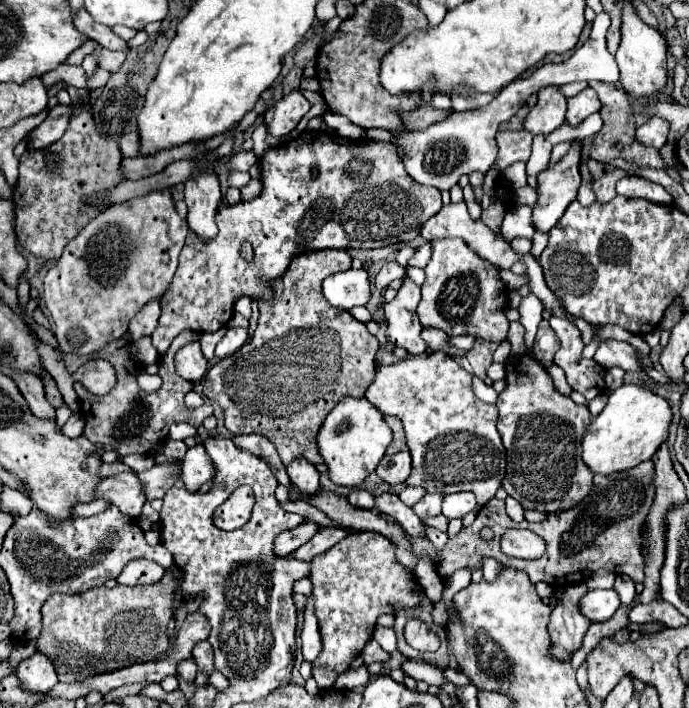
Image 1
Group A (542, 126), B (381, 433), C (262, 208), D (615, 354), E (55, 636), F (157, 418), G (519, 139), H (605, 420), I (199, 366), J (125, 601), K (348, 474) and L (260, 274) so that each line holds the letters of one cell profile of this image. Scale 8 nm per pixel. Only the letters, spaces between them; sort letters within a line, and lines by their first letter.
A
B K
C L
D
E J
F
G
H
I

